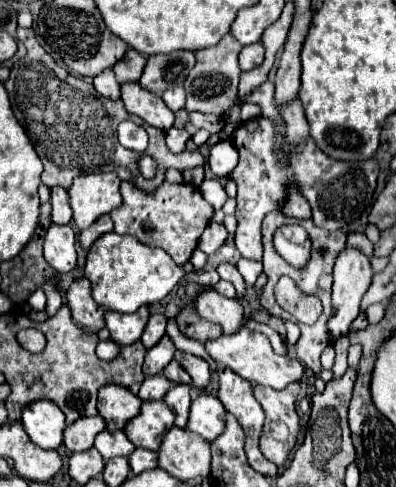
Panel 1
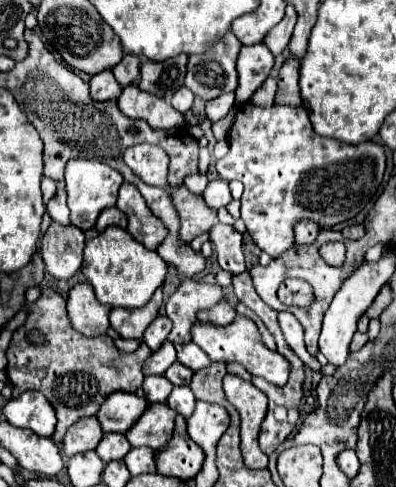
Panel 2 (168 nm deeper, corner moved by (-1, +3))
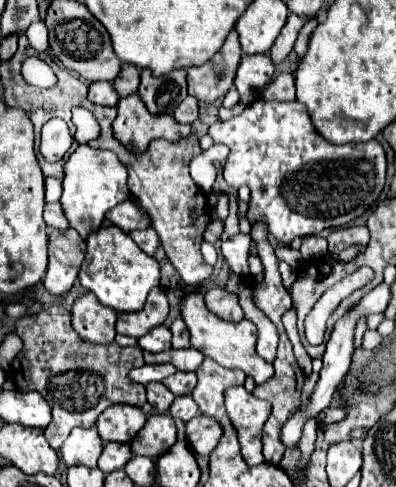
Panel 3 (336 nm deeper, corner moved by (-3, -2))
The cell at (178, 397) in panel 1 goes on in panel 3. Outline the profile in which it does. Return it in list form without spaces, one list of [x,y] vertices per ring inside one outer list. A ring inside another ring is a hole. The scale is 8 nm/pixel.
[[[192,396],[174,398],[174,402],[172,402],[172,406],[170,406],[170,416],[172,416],[172,418],[180,418],[180,420],[188,422],[188,420],[192,420],[196,414],[198,414],[198,404],[194,402]]]

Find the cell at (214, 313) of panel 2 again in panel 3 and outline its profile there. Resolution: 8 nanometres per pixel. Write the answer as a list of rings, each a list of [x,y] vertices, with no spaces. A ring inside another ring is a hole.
[[[210,288],[204,292],[204,300],[210,312],[216,316],[228,320],[228,322],[240,322],[244,318],[244,312],[238,304],[238,296],[230,294],[222,288]]]

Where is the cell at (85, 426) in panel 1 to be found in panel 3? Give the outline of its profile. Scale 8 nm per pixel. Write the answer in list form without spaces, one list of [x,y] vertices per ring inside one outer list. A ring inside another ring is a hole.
[[[74,428],[60,448],[66,466],[84,464],[94,468],[102,454],[102,440],[94,428]]]

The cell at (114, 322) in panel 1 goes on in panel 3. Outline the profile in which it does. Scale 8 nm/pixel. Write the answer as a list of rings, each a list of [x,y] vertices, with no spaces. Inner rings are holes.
[[[152,288],[146,306],[140,312],[130,312],[124,316],[118,316],[116,332],[132,338],[140,338],[152,328],[164,324],[168,316],[168,300],[166,292],[162,288]]]

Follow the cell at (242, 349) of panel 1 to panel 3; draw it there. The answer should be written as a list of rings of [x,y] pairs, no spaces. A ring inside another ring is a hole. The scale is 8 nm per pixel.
[[[186,294],[180,300],[180,314],[190,330],[192,348],[200,350],[204,356],[216,360],[224,368],[238,368],[254,378],[256,384],[262,384],[272,378],[274,366],[256,354],[256,326],[250,320],[242,320],[238,324],[220,320],[212,312],[208,312],[202,294]]]

